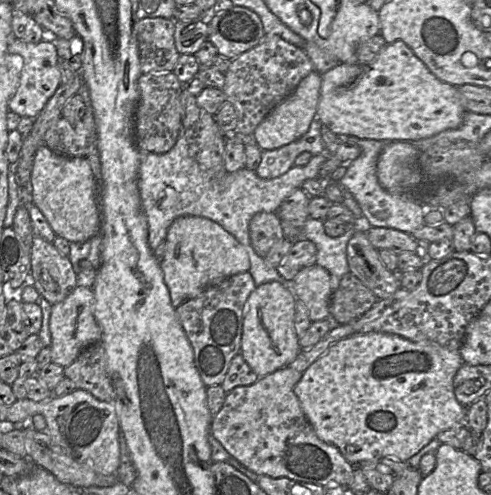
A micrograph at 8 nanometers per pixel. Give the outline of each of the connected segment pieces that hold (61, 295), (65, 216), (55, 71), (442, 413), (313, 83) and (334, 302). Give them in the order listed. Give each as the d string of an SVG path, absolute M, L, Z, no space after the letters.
M35 229L30 256L30 278L40 296L52 305L63 301L77 286L77 274L68 256L62 255Z
M43 145L35 153L31 185L33 203L47 219L56 236L63 237L70 243L80 243L90 240L101 231L98 184L87 158L61 155Z
M13 35L9 37L8 52L18 54L24 60L20 73L19 86L8 102L10 111L21 117L36 118L43 110L49 98L61 85L61 75L58 67L58 52L53 37L48 37L38 43L25 42Z
M380 332L354 334L331 346L325 354L312 363L303 372L301 379L294 388L294 393L298 397L301 408L316 435L322 441L336 446L343 457L351 464L384 457L407 461L432 439L436 438L439 432L454 427L467 427L466 408L458 402L453 389L454 376L463 364L464 361L458 350L449 350L432 341L413 342L398 335Z
M313 70L304 77L295 90L276 105L264 120L256 127L251 139L261 150L273 150L287 145L302 137L316 118L320 98L322 74Z
M346 273L330 299L330 314L339 324L356 320L378 301L355 275Z

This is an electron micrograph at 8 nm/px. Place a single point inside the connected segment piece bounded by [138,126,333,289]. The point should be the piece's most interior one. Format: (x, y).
(171, 185)

